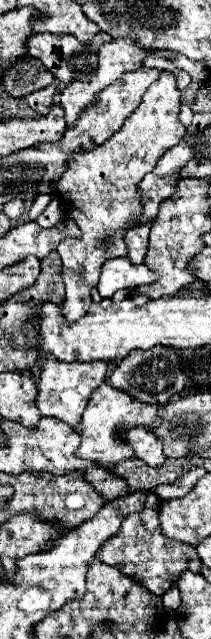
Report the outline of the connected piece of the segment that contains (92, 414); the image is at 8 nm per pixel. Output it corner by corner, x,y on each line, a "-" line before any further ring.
102,382
94,390
94,394
82,414
82,422
78,428
80,436
82,436
82,444
76,450
76,456
94,460
94,462
100,462
106,466
118,464
120,460
134,458
132,446
128,442
124,442
124,432
134,426
140,426
144,430
156,428
156,424
160,424
160,408
162,408
162,404
144,404
144,402
128,396
122,390
112,388
108,382

